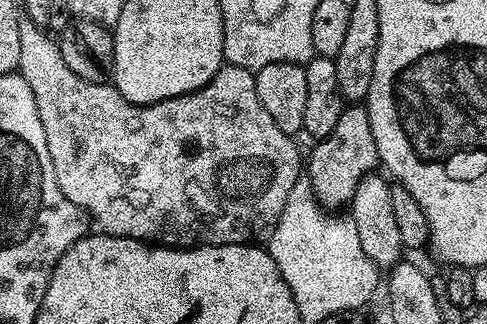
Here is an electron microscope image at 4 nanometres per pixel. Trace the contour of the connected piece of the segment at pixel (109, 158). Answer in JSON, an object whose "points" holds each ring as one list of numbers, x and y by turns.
{"points":[[26,17,21,18,18,29,18,74,24,78,26,85,30,85,30,93,34,93,34,105,38,105,38,117,42,117,42,130,46,133,46,149,50,149,50,161,54,161,54,177,58,177,58,189,78,209,82,209,88,216,91,230,98,235,113,235,139,239,153,245,165,247,217,247,227,243,259,244,267,240,272,230,278,225,278,217,282,217,282,209,286,205,286,197,290,197,290,189,294,189,297,179,302,175,302,155,295,147,293,136,282,133,278,125,274,125,274,117,266,113,262,101,258,101,256,77,253,72,225,65,206,86,185,95,179,95,166,101,158,101,150,105,138,105,126,101,122,93,113,87,111,82,95,83,86,81,62,61,60,44,47,30,37,27,36,23]]}

